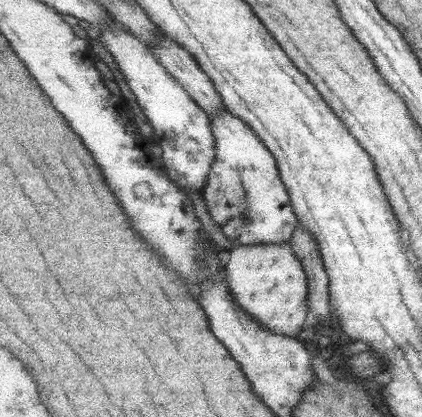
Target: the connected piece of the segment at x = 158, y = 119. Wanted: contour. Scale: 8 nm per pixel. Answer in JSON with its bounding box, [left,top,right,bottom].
[99,24,217,197]

